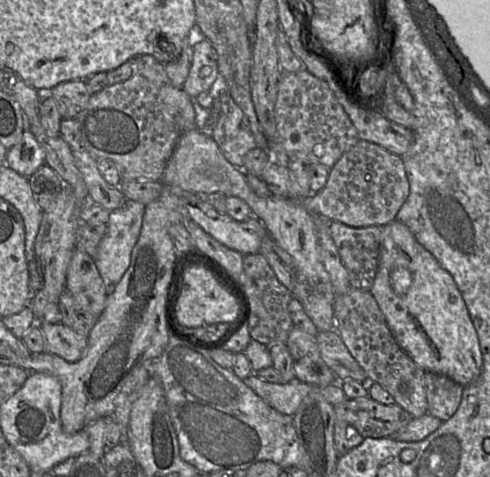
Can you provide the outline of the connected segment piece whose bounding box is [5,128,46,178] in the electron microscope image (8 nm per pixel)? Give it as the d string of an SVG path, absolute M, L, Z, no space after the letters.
M27 128L23 131L21 141L8 150L5 163L18 174L28 178L45 164L45 159L43 147Z

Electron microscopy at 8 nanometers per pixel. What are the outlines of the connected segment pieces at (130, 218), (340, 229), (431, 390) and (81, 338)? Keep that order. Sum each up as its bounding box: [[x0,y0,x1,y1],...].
[[93,200,145,295],[329,221,383,292],[424,372,464,422],[36,323,88,362]]

